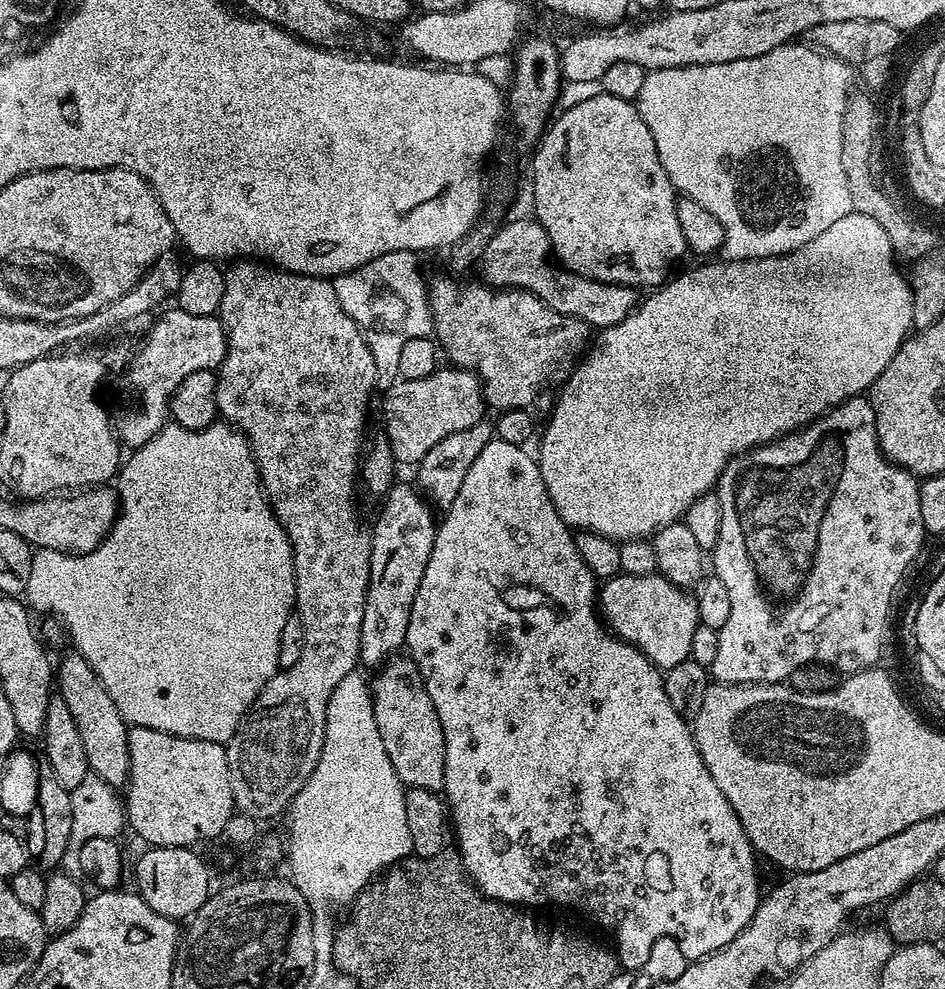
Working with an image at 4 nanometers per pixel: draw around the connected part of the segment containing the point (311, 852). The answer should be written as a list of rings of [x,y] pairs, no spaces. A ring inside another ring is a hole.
[[[357,670],[346,674],[334,694],[330,694],[330,706],[326,706],[326,730],[322,754],[310,774],[310,778],[298,790],[286,809],[288,816],[288,840],[292,845],[286,848],[288,868],[292,885],[313,905],[344,904],[351,905],[358,893],[363,892],[373,880],[377,879],[393,864],[413,855],[410,825],[406,822],[406,786],[398,778],[382,746],[378,734],[378,722],[374,722],[372,705],[372,686],[369,677]]]

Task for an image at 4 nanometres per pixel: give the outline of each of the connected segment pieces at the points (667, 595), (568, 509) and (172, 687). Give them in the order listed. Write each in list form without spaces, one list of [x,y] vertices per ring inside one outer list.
[[[659,574],[650,576],[607,577],[598,588],[598,608],[602,619],[609,629],[621,640],[630,642],[638,651],[648,657],[650,663],[661,670],[678,666],[690,657],[690,641],[694,639],[694,630],[700,625],[696,597],[691,591],[677,588],[668,579]]]
[[[851,212],[846,214],[846,218],[838,218],[838,222],[834,222],[826,230],[822,230],[822,234],[818,234],[818,238],[813,238],[811,242],[806,242],[806,246],[798,246],[798,250],[787,252],[781,256],[767,256],[766,258],[758,258],[757,260],[724,260],[720,264],[712,264],[716,262],[700,262],[697,268],[692,268],[689,272],[684,272],[681,276],[673,275],[664,281],[659,288],[649,291],[648,296],[639,301],[636,307],[632,309],[626,318],[622,318],[622,322],[618,322],[614,326],[603,329],[599,333],[600,336],[591,341],[590,347],[587,349],[586,355],[582,362],[577,363],[572,369],[571,375],[560,388],[556,397],[555,404],[552,405],[550,417],[552,421],[548,425],[543,425],[540,440],[540,452],[538,451],[538,463],[540,473],[542,474],[542,482],[546,486],[546,490],[550,494],[550,502],[554,502],[554,506],[558,510],[558,514],[568,523],[568,527],[573,530],[583,530],[585,532],[597,532],[599,536],[605,536],[617,542],[625,540],[639,540],[641,538],[652,538],[660,528],[667,524],[679,521],[684,515],[684,511],[694,503],[703,492],[713,491],[716,487],[716,478],[722,474],[722,470],[727,466],[728,461],[734,456],[740,455],[741,452],[747,452],[754,448],[759,448],[761,444],[768,444],[771,440],[776,440],[779,436],[786,436],[790,432],[796,431],[797,428],[803,428],[805,424],[809,424],[811,420],[817,416],[823,416],[825,412],[832,408],[838,407],[842,402],[849,400],[851,396],[859,396],[867,393],[872,387],[872,383],[878,378],[878,374],[882,374],[882,370],[886,370],[886,366],[890,366],[890,358],[894,358],[894,354],[900,349],[900,345],[908,339],[913,331],[912,327],[912,288],[907,279],[896,273],[896,268],[892,265],[894,261],[894,253],[892,244],[886,238],[886,230],[882,230],[882,226],[878,226],[878,222],[874,222],[874,218],[866,218],[866,214],[858,214]]]
[[[172,422],[153,440],[135,449],[129,456],[132,457],[123,461],[118,473],[120,515],[116,517],[107,538],[92,552],[81,556],[36,548],[30,562],[27,603],[40,612],[57,612],[60,615],[61,622],[68,627],[68,632],[76,643],[73,644],[75,651],[82,653],[86,662],[90,662],[102,686],[106,686],[106,694],[114,698],[114,706],[118,706],[125,724],[227,745],[252,709],[258,694],[262,694],[262,686],[266,686],[266,682],[270,682],[270,678],[274,678],[280,668],[278,646],[282,642],[282,626],[286,626],[296,607],[292,544],[288,541],[286,530],[272,513],[268,497],[264,495],[264,485],[260,483],[260,472],[256,468],[256,459],[252,456],[248,439],[231,424],[217,422],[202,430],[188,430],[181,424]]]

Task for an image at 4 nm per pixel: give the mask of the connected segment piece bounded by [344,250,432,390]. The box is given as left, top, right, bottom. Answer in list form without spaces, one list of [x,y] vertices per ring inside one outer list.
[[[398,250],[382,254],[382,258],[366,262],[366,266],[358,266],[353,270],[356,276],[346,273],[348,280],[344,284],[352,284],[352,300],[348,300],[346,314],[367,335],[376,363],[376,388],[380,390],[396,383],[402,346],[410,338],[422,338],[432,332],[432,308],[428,305],[428,284],[420,273],[420,260],[417,253]]]

